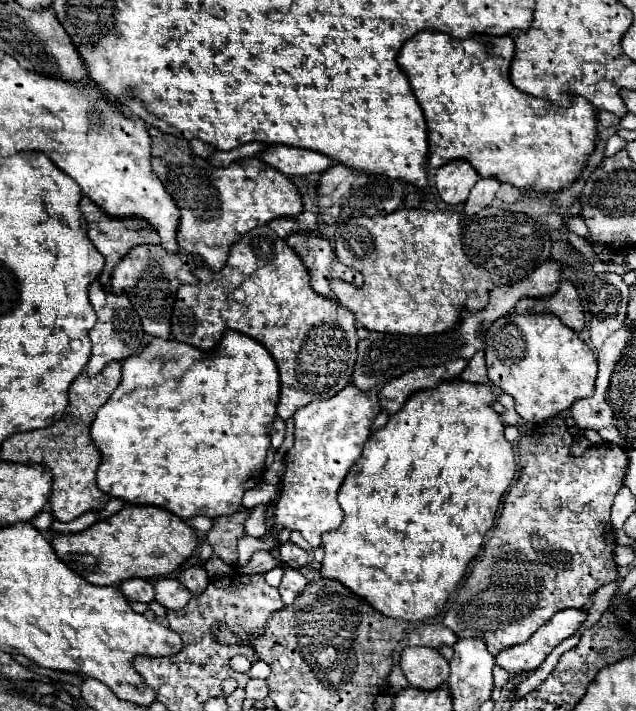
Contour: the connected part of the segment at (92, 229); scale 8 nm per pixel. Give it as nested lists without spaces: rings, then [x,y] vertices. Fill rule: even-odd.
[[[86,196],[80,202],[80,210],[88,222],[88,238],[90,242],[96,246],[96,250],[106,258],[104,270],[100,274],[100,284],[102,288],[110,286],[110,278],[112,278],[112,270],[114,266],[136,246],[142,244],[160,244],[160,236],[158,232],[154,232],[144,220],[110,220],[108,216],[102,216],[102,212],[98,212],[98,208],[94,208],[94,204],[90,204],[90,200],[86,200]]]

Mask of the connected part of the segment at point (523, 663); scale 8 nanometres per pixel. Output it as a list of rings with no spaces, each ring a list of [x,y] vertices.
[[[568,608],[556,612],[556,616],[550,618],[544,626],[540,626],[530,640],[502,650],[496,656],[496,664],[508,670],[510,674],[534,672],[562,640],[578,632],[578,628],[586,622],[586,618],[588,612],[584,610]]]

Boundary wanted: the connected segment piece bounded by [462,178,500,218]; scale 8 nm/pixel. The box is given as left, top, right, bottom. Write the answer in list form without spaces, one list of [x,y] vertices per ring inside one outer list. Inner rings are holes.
[[[480,178],[480,180],[476,182],[476,186],[472,188],[466,204],[464,204],[464,210],[462,210],[464,218],[468,218],[468,216],[472,216],[472,214],[478,214],[482,208],[490,206],[490,202],[494,200],[494,194],[496,194],[498,188],[500,188],[498,180]]]

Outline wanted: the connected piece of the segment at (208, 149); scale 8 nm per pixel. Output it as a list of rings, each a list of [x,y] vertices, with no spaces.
[[[190,140],[190,148],[194,150],[194,154],[198,154],[198,156],[202,156],[202,158],[208,158],[212,152],[214,152],[214,148],[210,146],[210,144],[206,144],[206,142],[202,142],[202,140]]]

